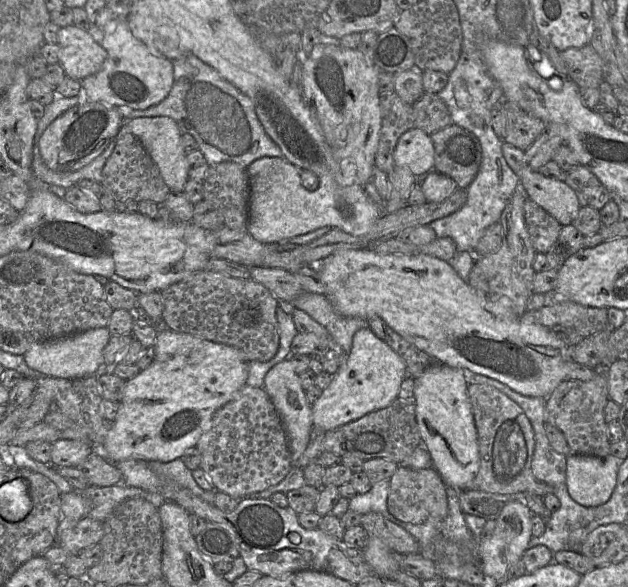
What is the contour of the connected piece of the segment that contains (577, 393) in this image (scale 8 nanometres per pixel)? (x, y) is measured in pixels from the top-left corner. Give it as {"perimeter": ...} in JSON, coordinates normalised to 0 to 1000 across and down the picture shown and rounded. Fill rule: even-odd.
{"perimeter":[[[951,632],[938,649],[900,647],[869,676],[868,721],[887,727],[898,739],[909,772],[965,779],[971,773],[971,751],[962,698],[970,681],[963,632]]]}

